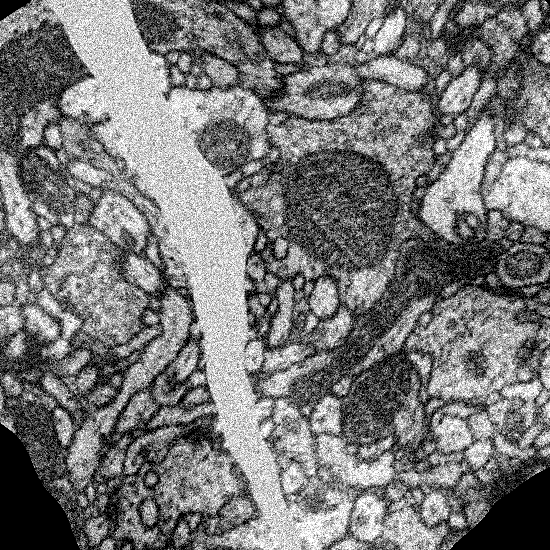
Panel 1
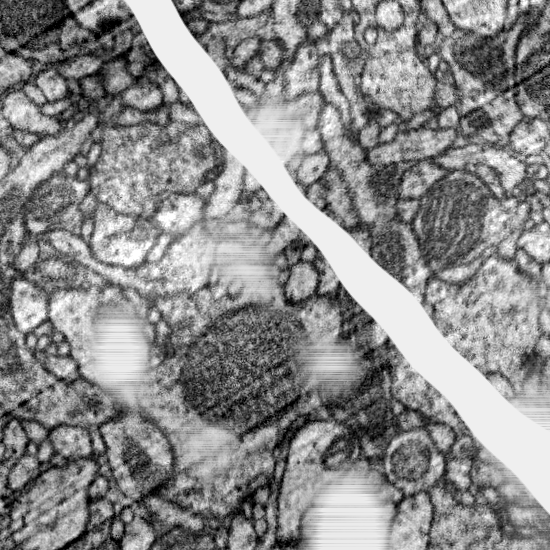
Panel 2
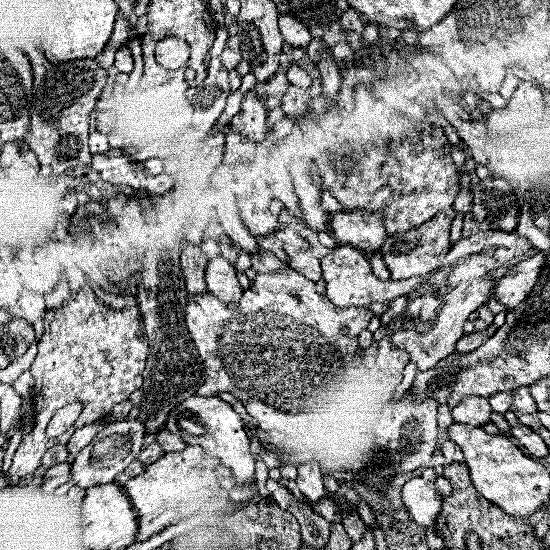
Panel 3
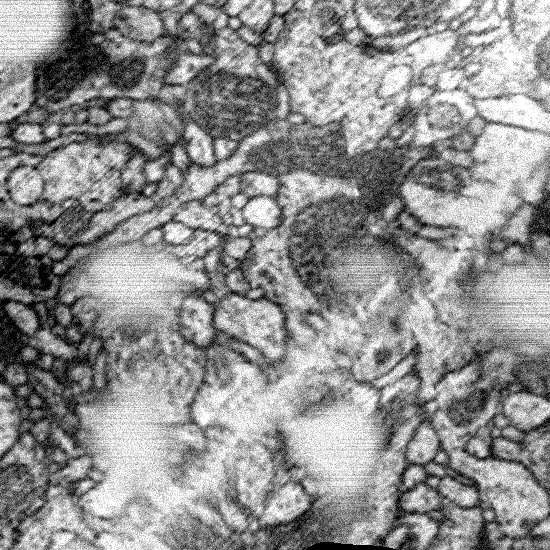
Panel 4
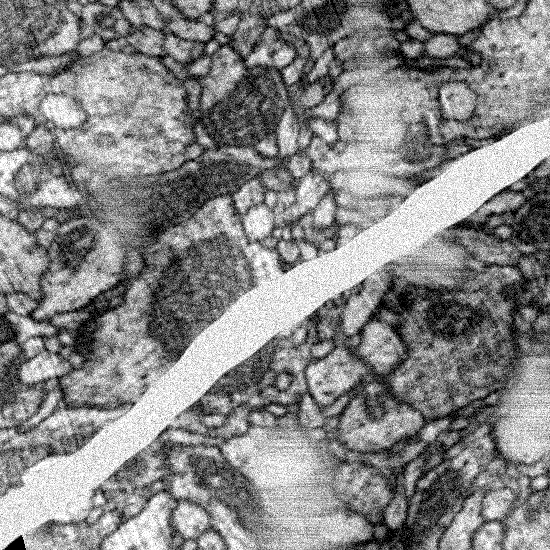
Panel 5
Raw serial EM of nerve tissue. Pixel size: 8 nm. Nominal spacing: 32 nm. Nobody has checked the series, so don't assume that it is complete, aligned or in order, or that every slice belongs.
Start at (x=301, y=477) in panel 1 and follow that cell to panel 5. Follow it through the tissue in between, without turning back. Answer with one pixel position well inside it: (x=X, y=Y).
(x=346, y=49)

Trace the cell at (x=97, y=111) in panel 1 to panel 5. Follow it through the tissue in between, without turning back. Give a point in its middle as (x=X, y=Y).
(x=344, y=528)

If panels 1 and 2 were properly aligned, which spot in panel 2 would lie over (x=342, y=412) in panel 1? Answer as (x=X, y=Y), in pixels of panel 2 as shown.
(x=432, y=188)

